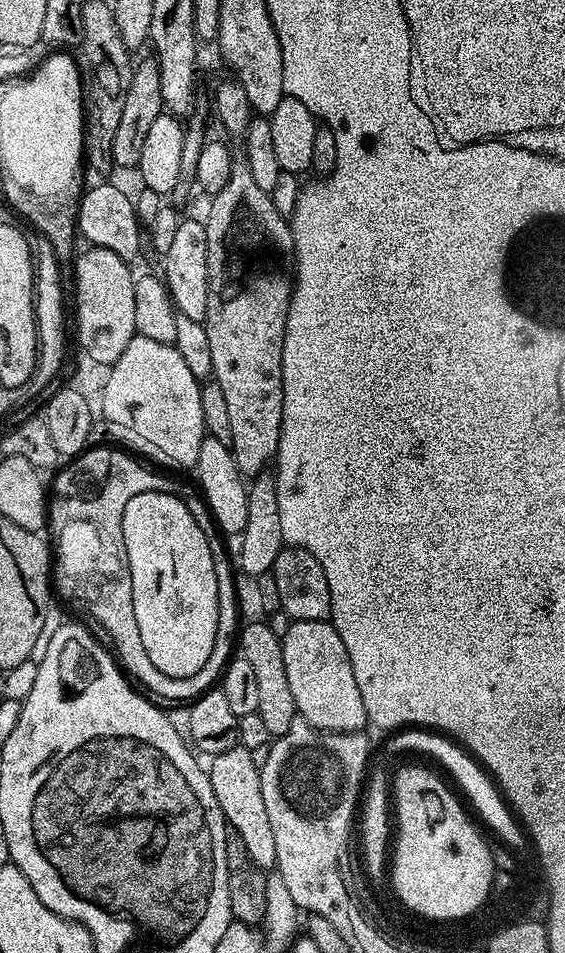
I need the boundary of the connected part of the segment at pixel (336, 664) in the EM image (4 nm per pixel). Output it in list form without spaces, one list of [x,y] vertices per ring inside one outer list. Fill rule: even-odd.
[[[293,620],[280,641],[282,662],[286,662],[286,682],[294,694],[296,711],[308,723],[324,732],[358,732],[368,724],[358,682],[354,682],[352,658],[338,638],[338,630],[328,620]]]

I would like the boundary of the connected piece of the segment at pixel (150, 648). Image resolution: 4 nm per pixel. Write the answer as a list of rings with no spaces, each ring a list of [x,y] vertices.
[[[149,490],[138,494],[134,498],[130,498],[130,502],[126,502],[126,510],[123,515],[128,549],[132,557],[133,576],[135,576],[136,610],[134,611],[134,618],[138,622],[140,647],[146,650],[150,662],[154,662],[154,666],[158,670],[162,670],[164,676],[169,676],[175,680],[184,680],[188,676],[198,674],[198,670],[202,670],[202,666],[206,666],[206,658],[210,658],[210,650],[214,650],[215,640],[218,637],[218,579],[215,577],[214,558],[211,557],[210,552],[211,544],[207,541],[209,533],[196,521],[195,514],[178,497],[171,496],[170,493],[171,491],[168,490]]]

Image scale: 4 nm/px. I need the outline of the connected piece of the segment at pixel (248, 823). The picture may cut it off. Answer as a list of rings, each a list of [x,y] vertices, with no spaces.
[[[233,746],[222,754],[211,757],[207,765],[208,781],[214,790],[214,798],[222,810],[227,827],[234,831],[235,839],[246,846],[246,854],[255,862],[257,869],[269,870],[276,867],[274,854],[274,830],[270,830],[270,818],[266,818],[266,806],[262,803],[260,764],[252,757],[248,748]]]

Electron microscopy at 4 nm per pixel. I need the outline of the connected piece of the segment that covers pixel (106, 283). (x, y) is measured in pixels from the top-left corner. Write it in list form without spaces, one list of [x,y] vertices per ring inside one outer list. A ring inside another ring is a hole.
[[[85,247],[85,252],[75,257],[74,271],[76,273],[76,336],[80,339],[79,347],[90,354],[97,362],[111,366],[126,350],[126,346],[137,335],[134,322],[134,272],[131,272],[129,261],[118,258],[114,250],[105,248]]]

